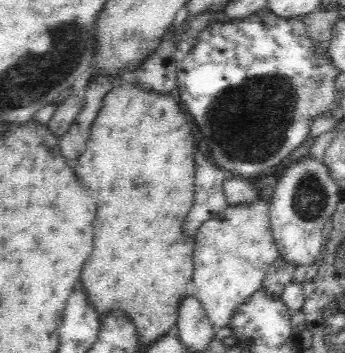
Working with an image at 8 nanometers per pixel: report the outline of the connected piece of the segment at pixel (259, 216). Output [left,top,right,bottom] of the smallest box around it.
[190,196,279,327]

